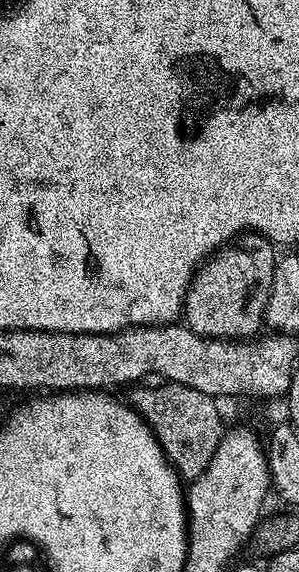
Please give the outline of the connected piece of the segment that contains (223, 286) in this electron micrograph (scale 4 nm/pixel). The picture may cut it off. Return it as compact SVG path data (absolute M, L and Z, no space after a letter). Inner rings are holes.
M260 234L242 235L236 242L217 249L193 274L193 281L185 295L184 323L195 335L215 340L244 341L246 338L256 337L265 324L265 307L269 301L277 257L275 246Z

